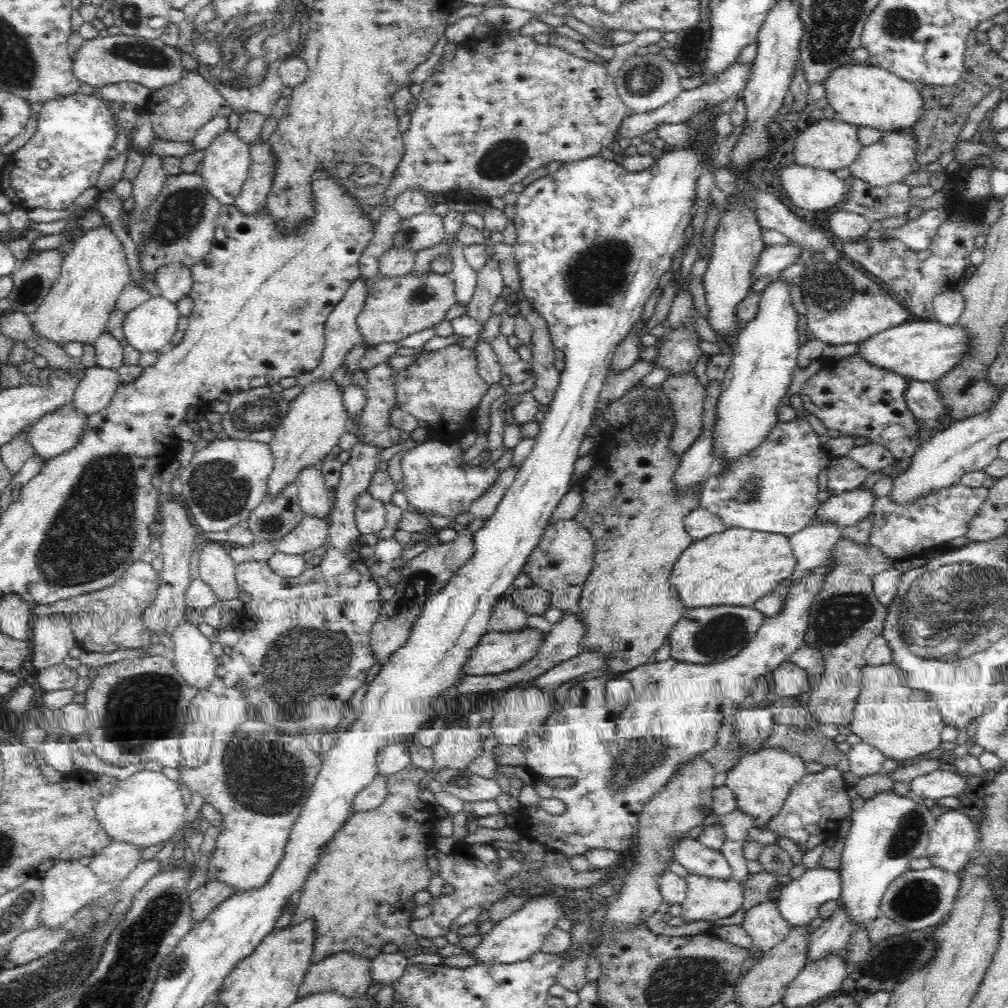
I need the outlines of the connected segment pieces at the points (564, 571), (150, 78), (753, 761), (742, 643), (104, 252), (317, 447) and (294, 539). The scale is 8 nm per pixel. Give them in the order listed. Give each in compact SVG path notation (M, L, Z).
M570 519L570 522L560 522L543 532L522 570L531 576L534 586L549 593L551 606L558 612L574 610L580 603L586 578L592 572L595 552L596 545L589 531Z
M118 35L97 36L85 41L71 57L72 74L84 84L100 88L118 82L142 83L151 91L175 83L185 68L180 60L180 52L166 45L162 39L147 39L143 36Z
M766 746L756 752L748 751L740 762L727 772L725 785L736 797L736 806L750 816L756 827L765 828L767 822L782 808L794 785L806 776L805 761L785 748Z
M716 606L685 609L668 640L672 642L672 658L684 663L710 664L739 654L755 638L765 615L746 606Z
M106 219L101 225L84 231L63 259L61 276L54 282L44 302L32 314L33 329L36 334L54 343L65 345L70 340L79 340L92 344L104 333L118 295L132 280L124 245Z
M333 377L316 379L301 390L301 393L289 403L288 412L278 424L270 442L272 455L276 455L276 464L269 473L268 492L265 496L275 495L276 491L294 483L296 475L309 464L320 463L337 445L342 434L347 432L347 407L344 403L344 389Z
M304 515L300 524L276 544L276 550L293 555L302 555L326 544L329 533L328 517Z

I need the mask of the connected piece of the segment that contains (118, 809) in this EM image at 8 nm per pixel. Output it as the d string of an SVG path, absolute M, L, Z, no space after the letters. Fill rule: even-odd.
M140 767L138 772L118 781L112 792L102 795L96 803L95 813L100 826L112 840L145 848L171 838L184 822L186 806L178 782L172 781L162 771Z

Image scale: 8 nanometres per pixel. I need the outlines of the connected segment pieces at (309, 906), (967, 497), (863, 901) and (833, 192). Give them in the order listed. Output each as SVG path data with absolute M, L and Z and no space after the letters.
M409 766L385 779L387 795L384 802L372 810L362 812L356 811L350 820L336 832L332 838L321 849L320 859L316 868L308 874L304 891L301 893L299 905L288 926L302 922L303 920L316 919L316 940L312 962L318 963L330 955L340 951L348 951L356 955L366 956L370 959L377 957L384 944L392 943L398 946L400 951L408 952L418 948L418 936L410 927L396 928L394 922L378 922L374 920L374 914L388 912L388 914L408 914L406 910L414 911L414 895L420 891L427 891L431 872L427 867L426 849L431 846L432 828L439 819L434 808L420 799L420 784L425 778L427 771L416 766Z
M958 483L946 490L936 490L914 504L900 506L894 504L887 496L880 496L869 516L872 519L869 541L892 561L924 556L926 550L947 543L952 538L964 536L968 523L978 512L988 493L987 488L966 488Z
M882 791L867 798L861 808L853 811L846 822L844 836L845 845L842 851L840 871L841 898L840 906L848 911L848 915L860 923L871 923L880 913L880 900L884 897L891 882L906 871L906 866L914 858L926 857L930 831L935 824L936 817L930 813L930 807L925 805L920 798L900 795L896 791Z
M794 163L783 166L778 172L778 178L784 193L796 207L804 211L816 212L826 208L834 210L838 204L846 200L848 194L848 181L836 178L835 174L828 170L799 166Z

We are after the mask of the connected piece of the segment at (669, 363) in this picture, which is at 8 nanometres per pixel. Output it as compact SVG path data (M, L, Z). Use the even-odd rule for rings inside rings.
M678 328L667 329L662 337L665 336L667 341L653 361L654 366L665 366L670 375L692 370L702 354L697 345L700 341L697 334L691 328Z

